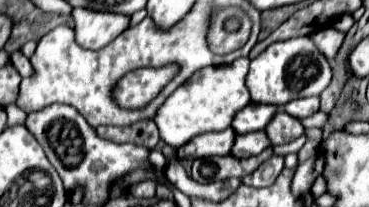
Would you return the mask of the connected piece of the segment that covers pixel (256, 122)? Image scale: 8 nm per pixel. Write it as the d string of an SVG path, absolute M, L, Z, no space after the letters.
M249 103L241 111L235 113L231 129L235 133L261 131L271 121L275 111L277 111L277 107L269 107L269 105L261 105L261 103Z

